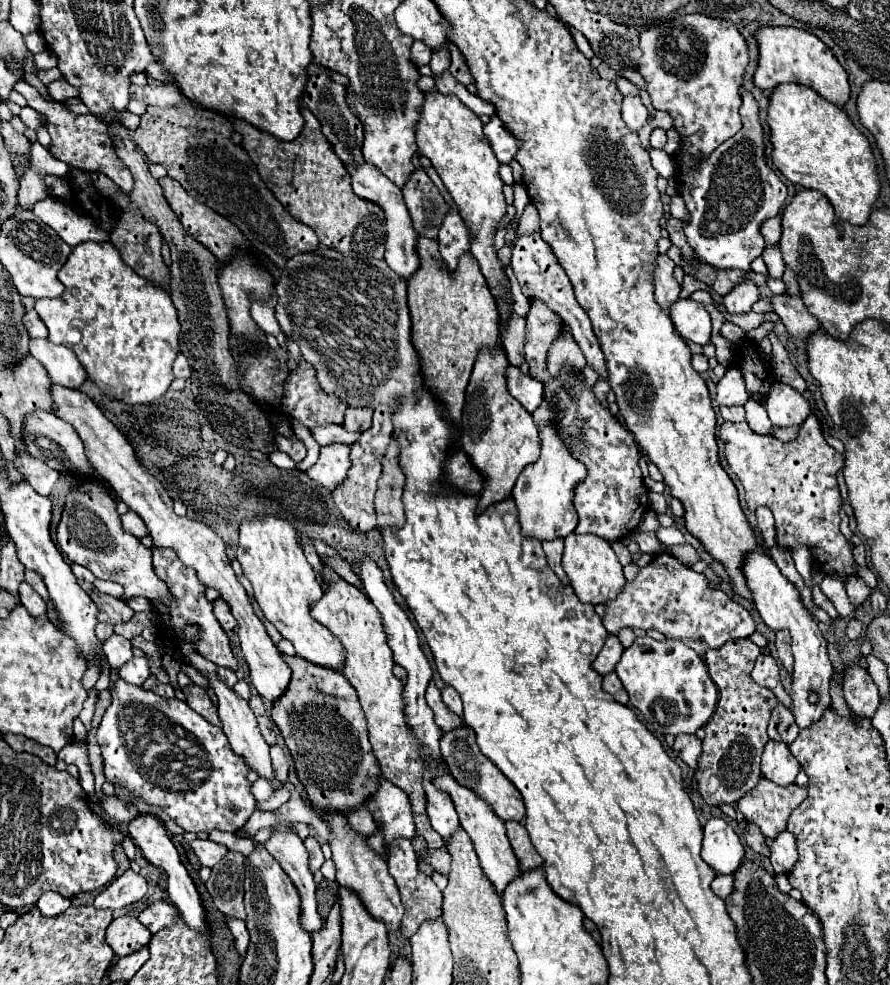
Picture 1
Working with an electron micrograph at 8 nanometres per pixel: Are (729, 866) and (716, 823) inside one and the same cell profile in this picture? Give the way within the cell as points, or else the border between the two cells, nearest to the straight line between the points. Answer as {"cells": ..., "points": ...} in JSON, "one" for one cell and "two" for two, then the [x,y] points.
{"cells":"one","points":[[716,851],[707,833]]}

